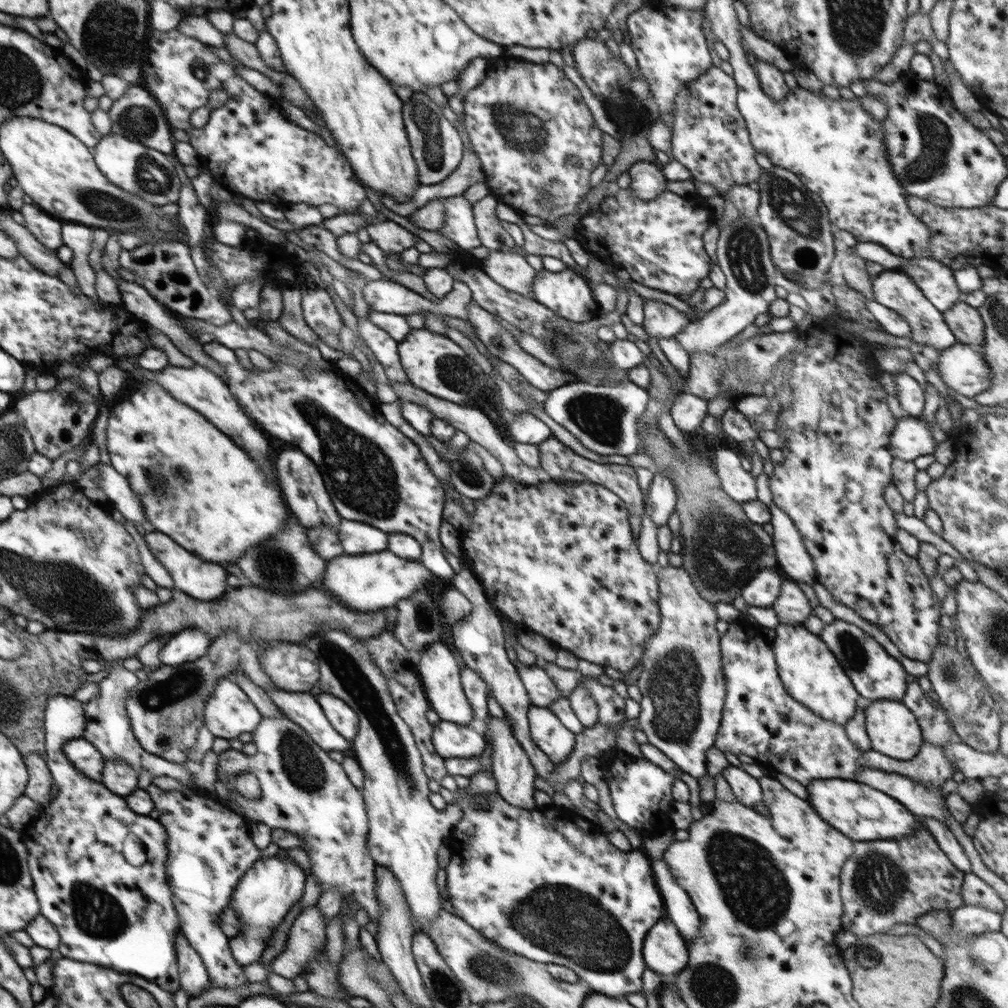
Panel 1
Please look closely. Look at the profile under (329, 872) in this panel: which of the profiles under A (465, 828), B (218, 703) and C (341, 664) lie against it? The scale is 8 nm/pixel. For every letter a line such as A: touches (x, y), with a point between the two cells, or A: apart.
A: apart
B: touches (257, 725)
C: touches (368, 828)

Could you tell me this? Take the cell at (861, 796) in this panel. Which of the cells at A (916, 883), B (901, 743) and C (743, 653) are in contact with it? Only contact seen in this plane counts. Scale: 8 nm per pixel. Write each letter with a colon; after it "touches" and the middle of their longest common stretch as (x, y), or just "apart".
A: touches (890, 838)
B: apart
C: touches (829, 777)

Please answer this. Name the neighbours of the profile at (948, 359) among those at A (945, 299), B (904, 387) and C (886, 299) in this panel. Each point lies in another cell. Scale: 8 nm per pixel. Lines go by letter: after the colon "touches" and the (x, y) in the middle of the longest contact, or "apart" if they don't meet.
A: apart
B: apart
C: touches (948, 347)

